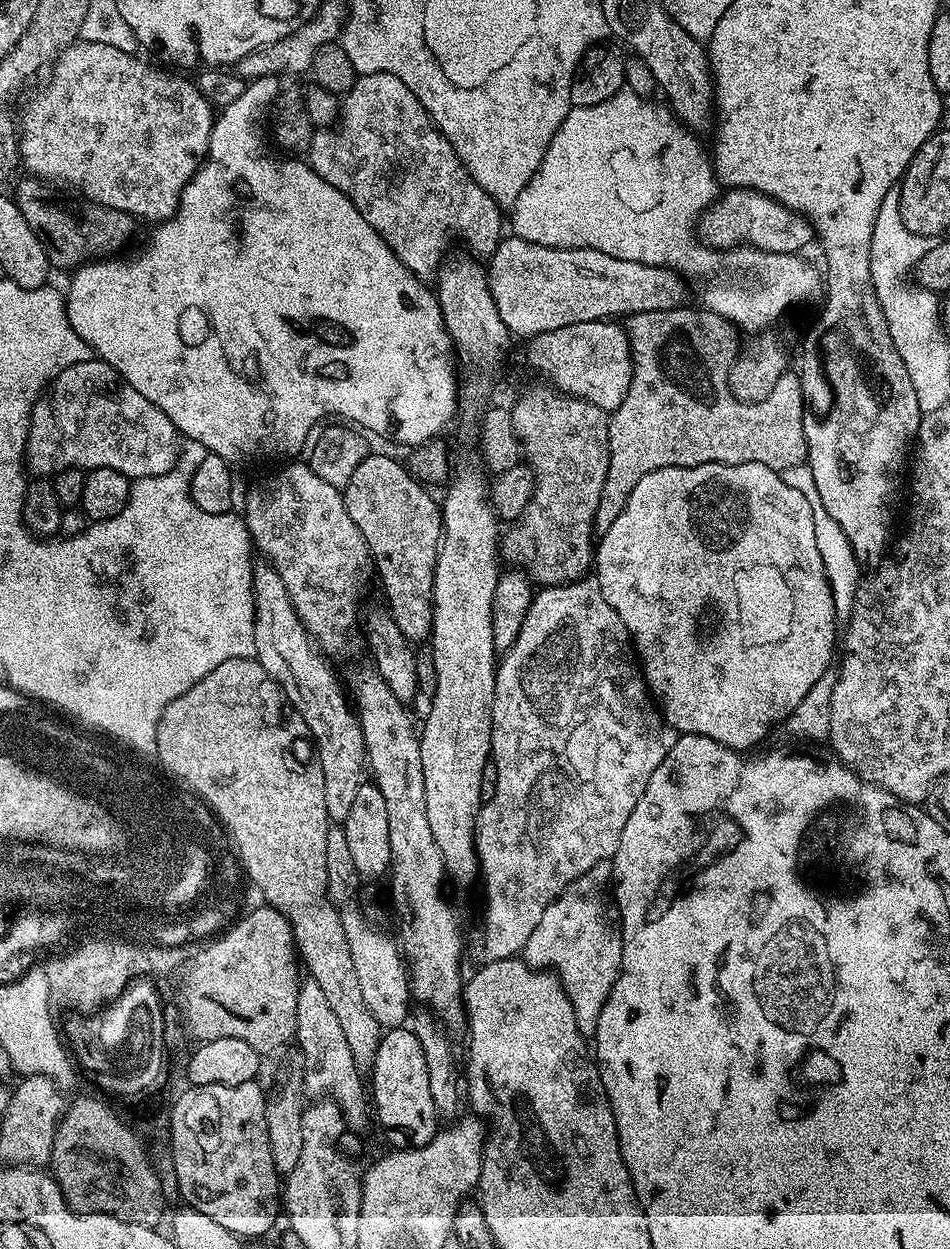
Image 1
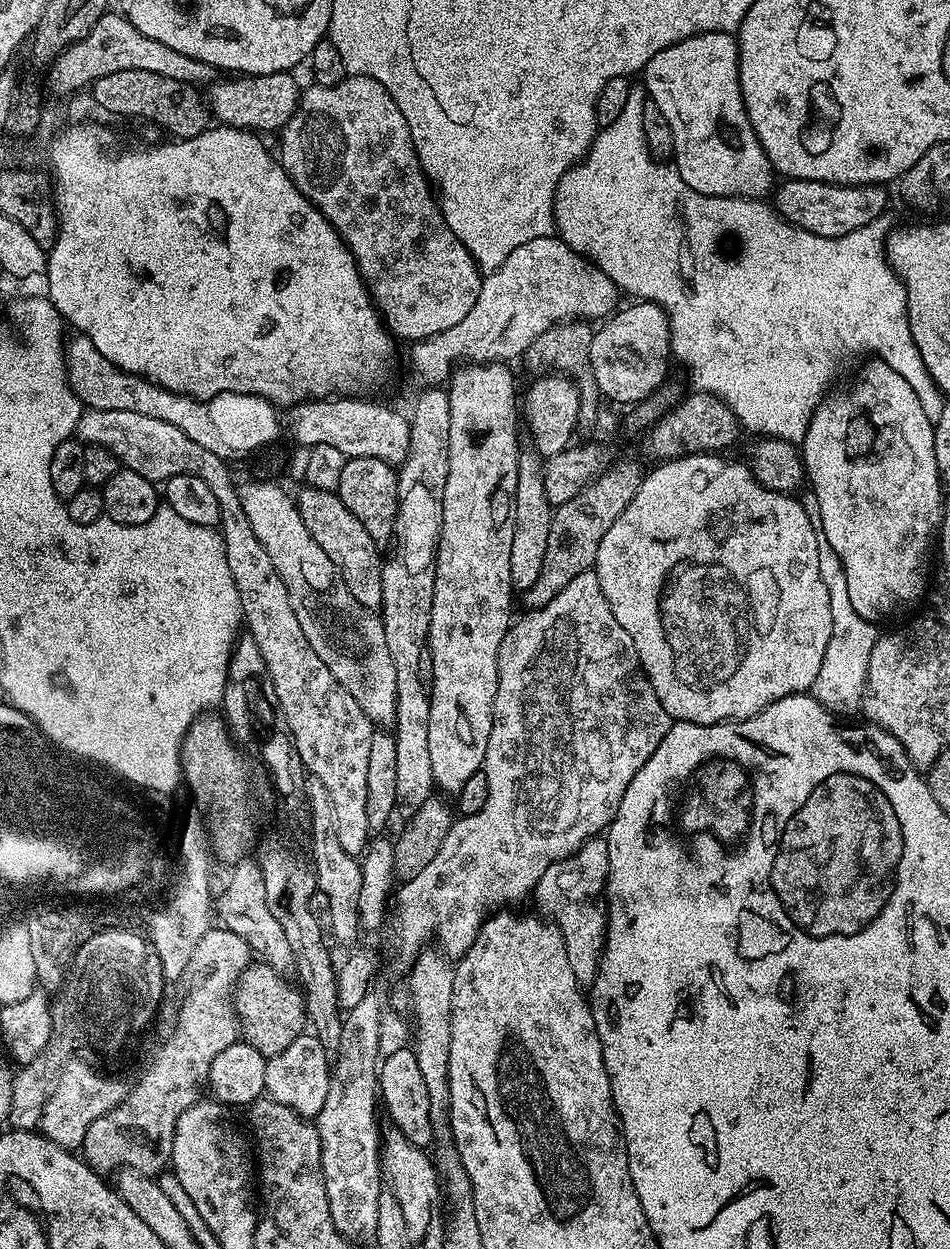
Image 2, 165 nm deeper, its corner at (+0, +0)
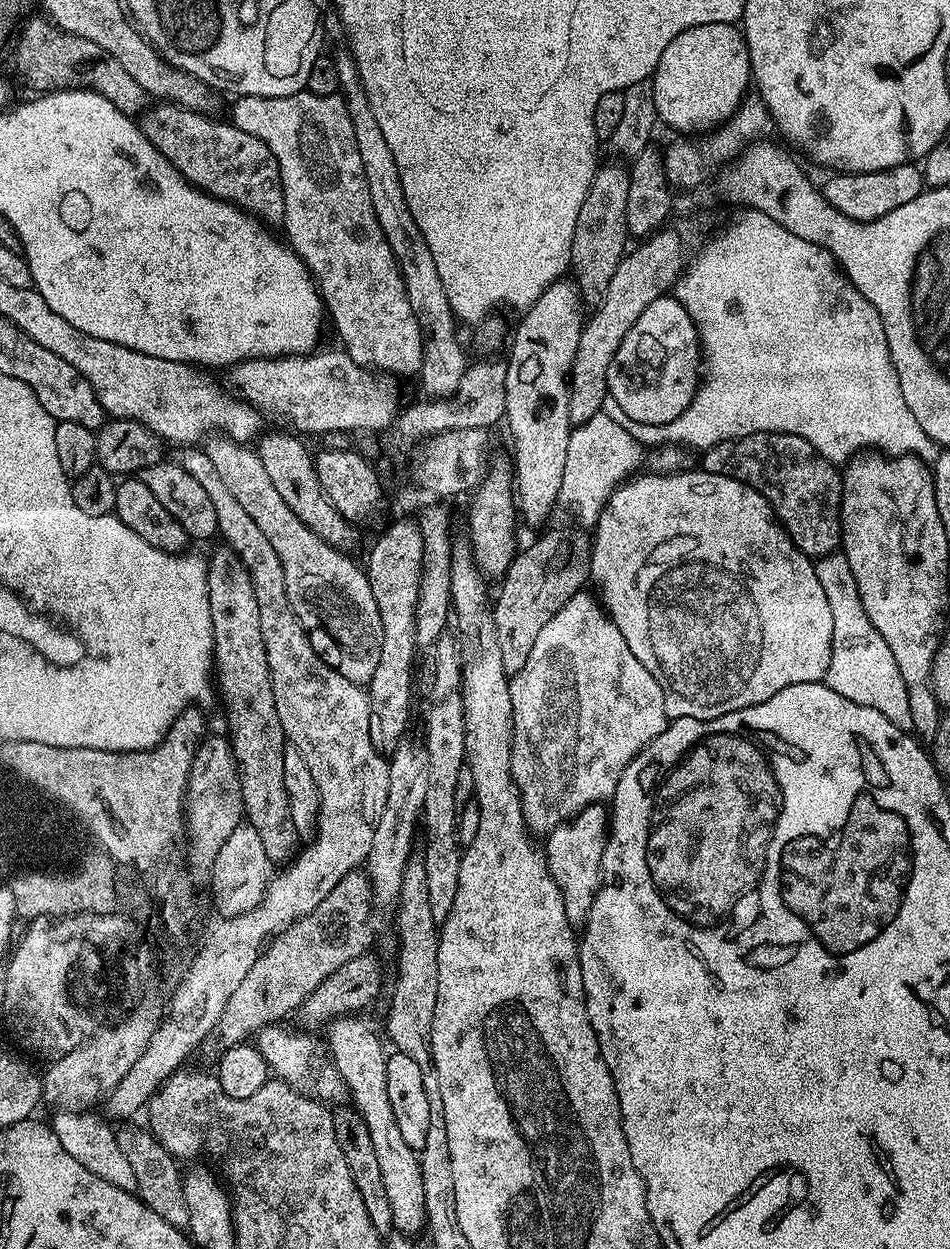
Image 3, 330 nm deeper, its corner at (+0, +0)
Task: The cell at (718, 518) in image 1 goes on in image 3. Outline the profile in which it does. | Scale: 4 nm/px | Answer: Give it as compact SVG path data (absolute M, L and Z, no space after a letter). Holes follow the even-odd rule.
M689 470L643 475L637 475L621 484L596 517L596 537L593 535L590 540L590 580L593 585L596 583L595 591L603 607L614 626L622 630L622 638L626 638L626 646L630 646L634 658L638 658L642 666L646 666L650 674L656 676L658 686L662 686L666 715L672 720L687 716L695 716L698 720L713 720L766 702L766 698L774 698L774 694L778 694L778 690L786 690L786 686L815 684L818 678L827 677L834 638L834 617L830 615L830 602L826 602L826 590L822 590L822 582L818 582L813 557L798 550L798 546L788 537L788 531L784 529L779 518L772 515L770 502L766 502L766 498L762 498L758 490L745 484L737 484L734 478L722 474Z

